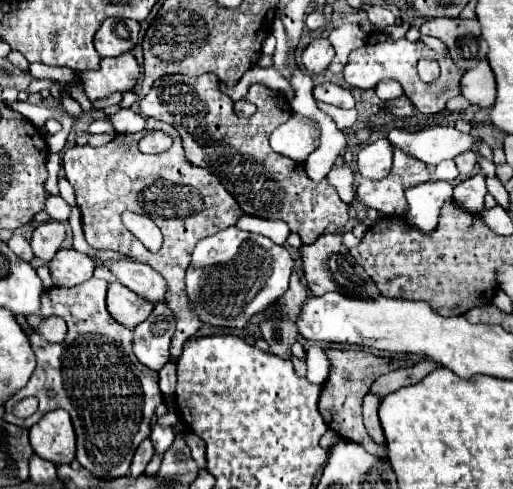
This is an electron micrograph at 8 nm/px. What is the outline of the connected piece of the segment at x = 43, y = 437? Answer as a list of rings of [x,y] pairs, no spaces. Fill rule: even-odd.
[[[65,410],[47,412],[41,422],[31,426],[29,438],[35,454],[53,464],[71,464],[75,460],[75,430]]]

